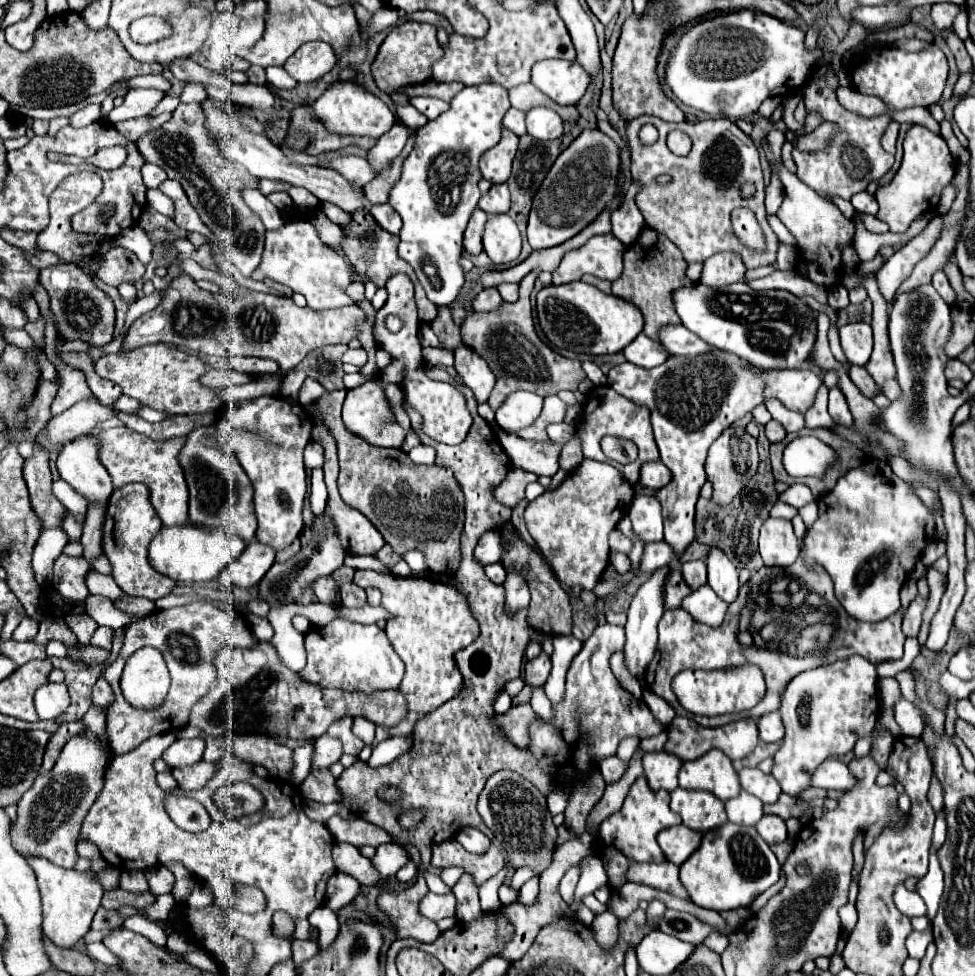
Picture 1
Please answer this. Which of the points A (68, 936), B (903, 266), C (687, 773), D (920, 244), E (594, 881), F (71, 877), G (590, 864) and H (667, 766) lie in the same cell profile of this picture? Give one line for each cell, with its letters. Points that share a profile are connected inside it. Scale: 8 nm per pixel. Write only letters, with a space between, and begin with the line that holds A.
A F
B D
C
E G
H

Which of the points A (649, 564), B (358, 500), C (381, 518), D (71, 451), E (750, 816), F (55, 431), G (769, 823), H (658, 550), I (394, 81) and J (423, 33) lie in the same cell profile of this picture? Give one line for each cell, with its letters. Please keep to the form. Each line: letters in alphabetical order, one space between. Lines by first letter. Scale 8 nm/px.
A H
B C
D
E
F
G
I J

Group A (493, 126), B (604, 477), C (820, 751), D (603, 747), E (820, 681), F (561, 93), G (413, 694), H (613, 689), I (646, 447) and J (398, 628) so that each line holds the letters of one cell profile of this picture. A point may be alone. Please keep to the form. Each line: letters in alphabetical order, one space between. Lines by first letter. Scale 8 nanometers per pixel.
A
B
C E
D H
F
G J
I

